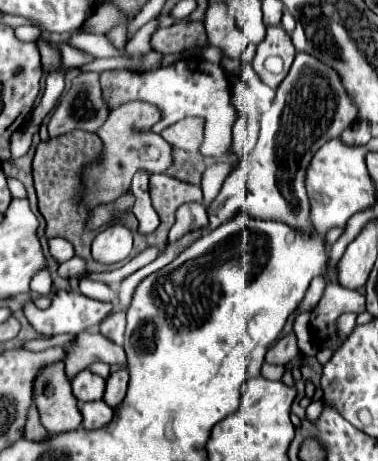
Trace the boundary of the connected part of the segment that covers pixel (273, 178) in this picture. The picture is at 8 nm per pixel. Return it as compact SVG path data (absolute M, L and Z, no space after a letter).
M298 52L288 76L276 88L272 106L260 116L258 140L248 156L252 166L248 172L248 198L244 210L252 218L278 218L292 228L310 232L304 170L312 154L324 142L338 138L356 118L356 102L346 92L338 72L312 54Z

